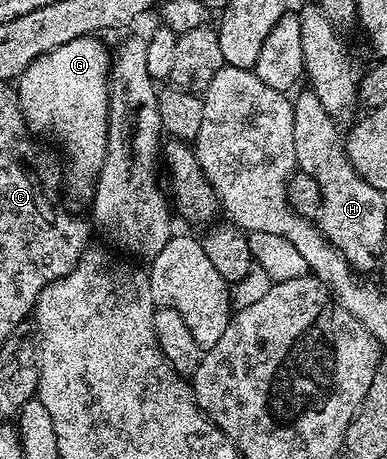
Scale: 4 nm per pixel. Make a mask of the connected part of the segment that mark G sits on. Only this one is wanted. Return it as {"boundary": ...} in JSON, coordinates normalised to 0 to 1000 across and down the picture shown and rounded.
{"boundary":[[[245,74],[189,83],[189,92],[168,92],[168,100],[147,100],[142,109],[106,118],[49,163],[44,176],[49,237],[59,251],[59,264],[70,268],[72,288],[93,298],[124,296],[173,329],[171,407],[176,401],[204,418],[225,420],[243,412],[276,333],[276,211],[292,122],[284,111],[274,113],[266,107],[266,96],[256,87],[264,85]]]}

